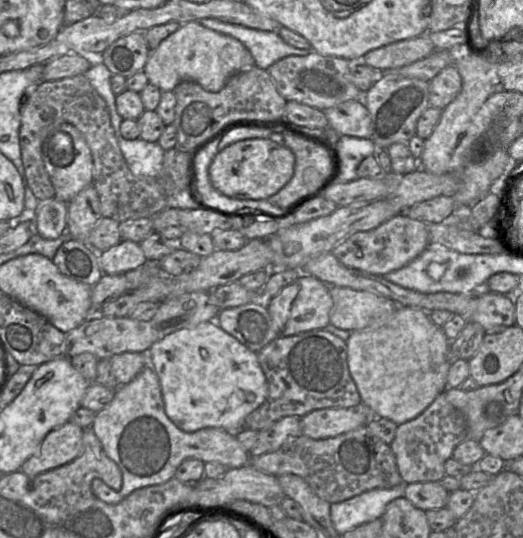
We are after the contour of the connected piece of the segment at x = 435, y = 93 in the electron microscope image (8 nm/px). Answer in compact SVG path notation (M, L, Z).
M449 65L429 81L430 106L444 109L459 94L462 78L454 65Z

